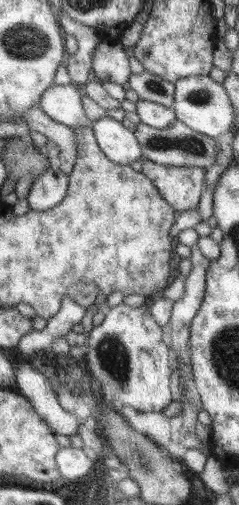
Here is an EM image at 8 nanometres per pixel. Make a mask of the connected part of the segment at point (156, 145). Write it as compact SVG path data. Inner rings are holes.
M176 118L167 128L153 128L139 123L134 134L142 145L144 159L159 163L162 166L201 167L207 169L217 159L218 147L214 138L189 128L184 122Z

